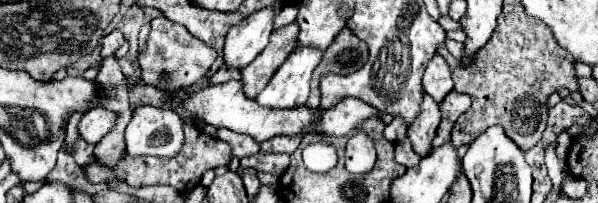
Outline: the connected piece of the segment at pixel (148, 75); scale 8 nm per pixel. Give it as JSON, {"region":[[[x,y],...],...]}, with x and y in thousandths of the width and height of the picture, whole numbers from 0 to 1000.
{"region":[[[259,94],[253,103],[253,163],[246,182],[246,212],[242,212],[242,241],[236,251],[232,271],[232,310],[239,330],[239,360],[236,360],[236,389],[249,419],[263,409],[269,350],[283,360],[286,389],[289,389],[289,419],[299,429],[299,419],[323,419],[329,399],[336,399],[353,310],[360,300],[363,261],[343,222],[336,192],[329,192],[326,172],[319,172],[306,123],[293,113],[293,103],[273,103],[273,94]]]}

